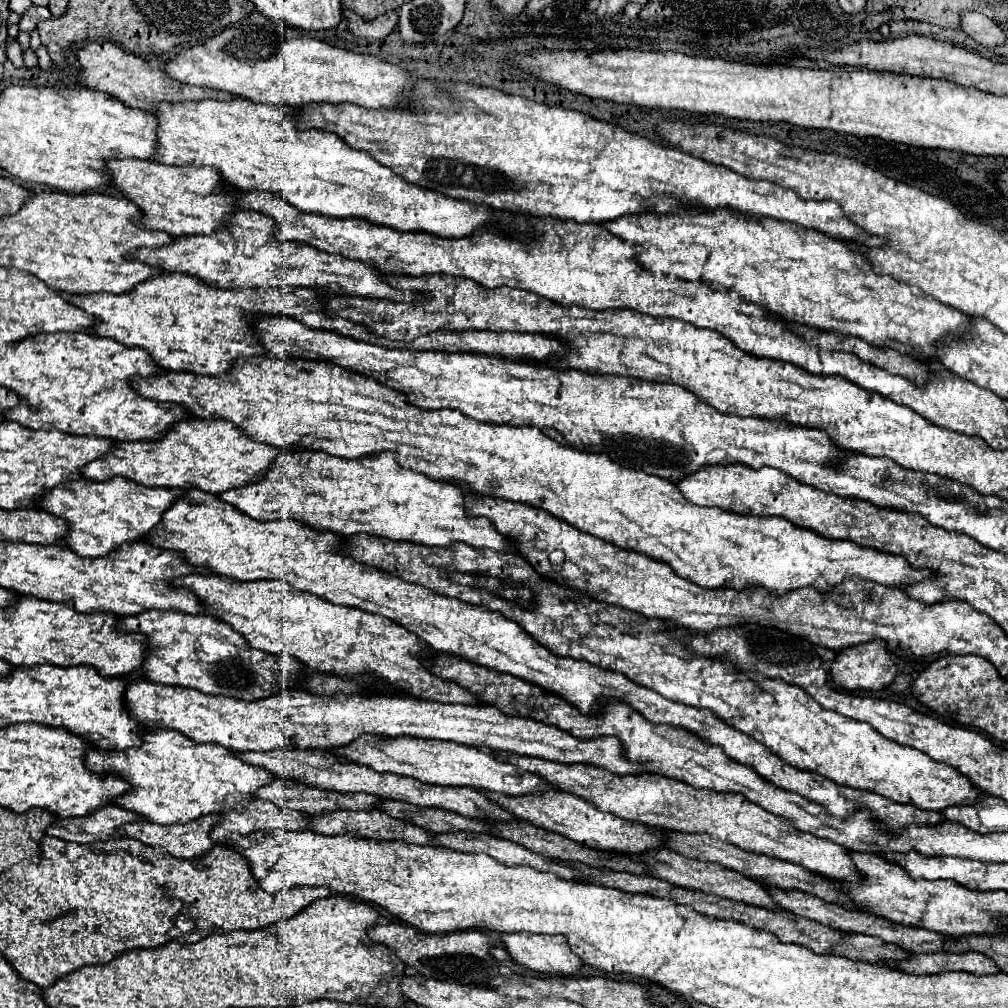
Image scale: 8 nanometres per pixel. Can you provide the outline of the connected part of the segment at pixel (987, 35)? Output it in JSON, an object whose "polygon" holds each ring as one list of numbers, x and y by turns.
{"polygon":[[965,12,961,18,961,30,969,34,981,46,1001,46,1005,42,1005,34,983,14]]}

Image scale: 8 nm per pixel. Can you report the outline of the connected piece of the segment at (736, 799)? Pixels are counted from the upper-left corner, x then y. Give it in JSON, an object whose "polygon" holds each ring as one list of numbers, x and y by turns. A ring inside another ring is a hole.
{"polygon":[[495,754,495,760,515,764,517,768,541,776,549,786,575,794,601,812,611,812,625,820,641,822,645,826,677,830,677,832,697,832,709,834,711,838,727,840,743,850,759,852,765,856,781,858,791,864,803,866,809,872,833,878,857,882,859,872,853,868,849,850,833,844,829,840,817,838,809,832,793,828,793,824,781,816,775,816,761,806,745,800,741,794,721,794,713,790,697,790,679,780,671,780,659,774,615,774,591,764,561,764,543,758,519,756,519,754]]}

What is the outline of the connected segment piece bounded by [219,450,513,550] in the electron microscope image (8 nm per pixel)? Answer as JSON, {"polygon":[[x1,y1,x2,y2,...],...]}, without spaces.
{"polygon":[[283,450,271,468,265,472,265,476,257,482,251,482,241,488,227,490,219,494,221,500,227,504,233,504,237,510,245,512,247,516,255,520,279,520,279,518,291,518,307,524,313,530,321,532,333,532,337,536,353,536,359,532,383,536,389,540,405,540,405,542,417,542,425,546,449,546,453,542,465,542,473,548,485,550,513,550,513,544,501,536,493,524,487,518,467,518,465,506,463,506,463,492,461,488,447,484,447,482,435,482,427,476,421,476,419,472,413,472,409,468,401,468,395,462,393,452,375,452,371,456,347,460,329,456,325,452,309,452,309,450]]}

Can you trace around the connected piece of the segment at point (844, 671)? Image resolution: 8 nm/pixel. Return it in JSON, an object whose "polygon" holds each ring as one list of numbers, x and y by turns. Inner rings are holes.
{"polygon":[[881,642,843,648,831,666,831,680,845,690,881,690,893,682,897,668]]}

